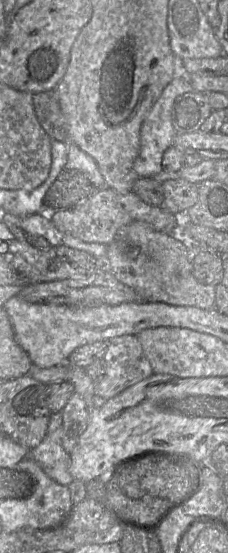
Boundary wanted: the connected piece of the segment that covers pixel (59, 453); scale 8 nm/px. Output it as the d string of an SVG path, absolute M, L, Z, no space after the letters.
M63 426L48 434L31 455L44 472L54 481L68 486L74 479L69 473L70 457L62 446Z

